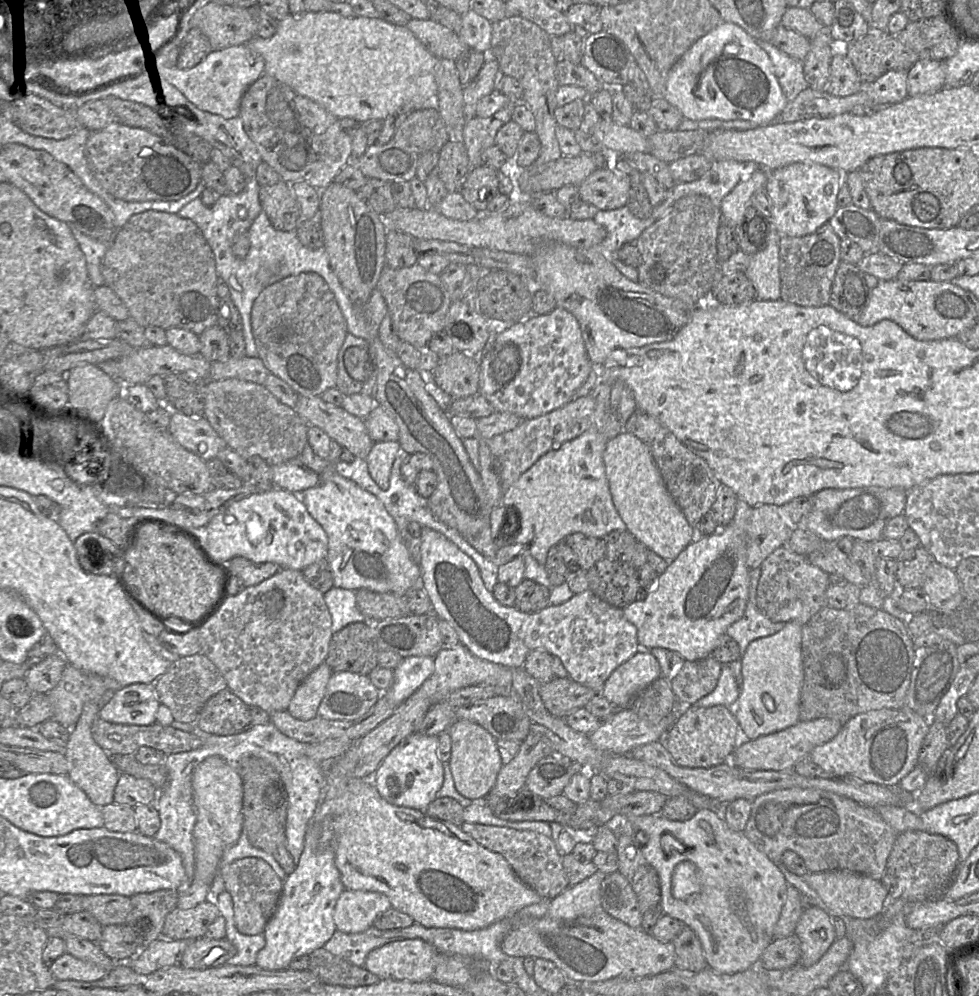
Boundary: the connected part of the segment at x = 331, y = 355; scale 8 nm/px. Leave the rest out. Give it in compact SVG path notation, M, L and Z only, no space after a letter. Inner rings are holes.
M302 272L298 275L286 277L262 290L262 292L255 299L251 310L251 326L255 339L258 357L262 360L268 371L275 376L281 378L295 392L303 396L320 396L327 389L336 387L337 381L337 366L338 366L338 353L343 345L345 337L348 333L345 318L339 308L334 294L324 281L324 279L315 272Z

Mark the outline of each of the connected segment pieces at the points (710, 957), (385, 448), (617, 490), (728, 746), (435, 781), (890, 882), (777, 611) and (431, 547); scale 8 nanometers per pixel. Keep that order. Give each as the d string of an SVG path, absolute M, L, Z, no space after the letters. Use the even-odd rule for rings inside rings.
M698 809L687 821L669 820L661 813L618 817L612 825L617 835L628 834L637 842L647 863L656 870L660 886L659 905L663 915L680 920L693 930L701 942L707 968L720 974L736 974L758 968L763 952L774 940L774 927L779 920L789 886L776 864L759 851L743 832L731 830L718 810ZM640 833L644 836L645 844L639 844ZM683 861L695 865L700 891L686 900L679 900L672 895L672 875L675 867Z
M399 441L374 442L367 458L368 470L375 483L383 490L389 486L393 462L401 452Z
M623 431L606 444L603 461L612 501L625 523L626 530L648 550L653 551L666 561L673 561L696 538L696 530L689 525L682 510L668 492L649 447L633 434Z
M685 707L668 730L665 748L676 764L687 768L710 768L729 761L740 741L740 726L733 708Z
M412 733L383 759L371 781L379 794L389 803L396 806L424 810L437 798L443 785L443 763L437 755L438 736Z
M908 830L897 835L887 859L881 882L888 891L888 900L921 903L943 897L959 864L956 844L940 834Z
M786 545L775 549L760 565L761 574L756 591L756 605L773 622L795 621L802 625L825 607L829 574L810 563Z
M422 527L420 542L419 584L429 595L432 612L439 619L448 622L455 629L460 643L482 660L518 669L523 667L529 652L543 649L561 660L569 673L568 677L601 693L610 674L641 649L637 629L625 618L623 609L605 603L589 589L574 594L560 605L549 604L538 612L524 613L515 606L500 604L493 593L486 589L476 563L440 532Z

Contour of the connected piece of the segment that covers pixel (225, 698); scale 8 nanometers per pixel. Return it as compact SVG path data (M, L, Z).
M226 688L205 703L196 723L199 729L210 734L238 734L252 726L250 706Z

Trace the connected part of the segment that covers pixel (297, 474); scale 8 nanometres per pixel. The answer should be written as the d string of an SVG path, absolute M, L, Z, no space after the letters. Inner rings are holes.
M299 458L270 466L274 486L295 494L314 487L320 480L319 474L306 467Z

